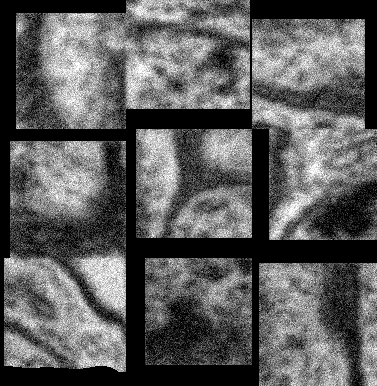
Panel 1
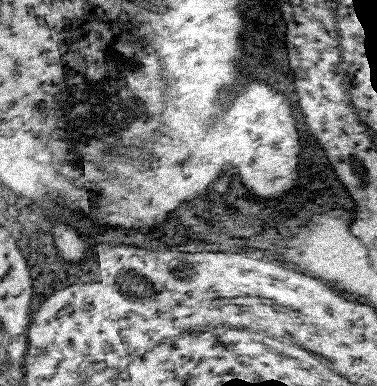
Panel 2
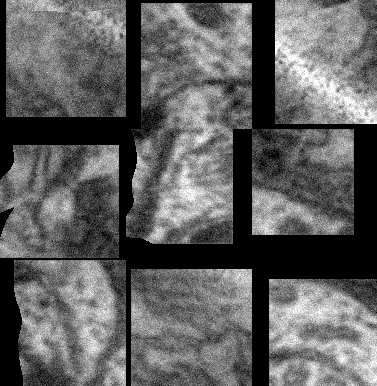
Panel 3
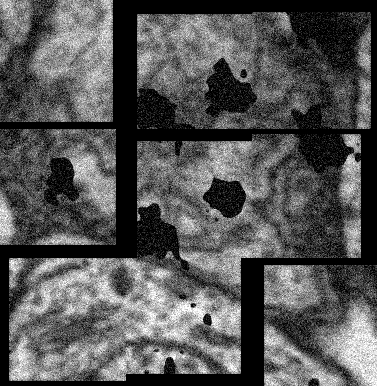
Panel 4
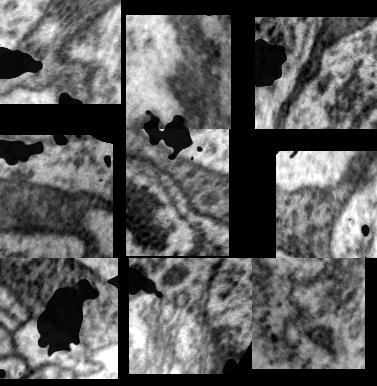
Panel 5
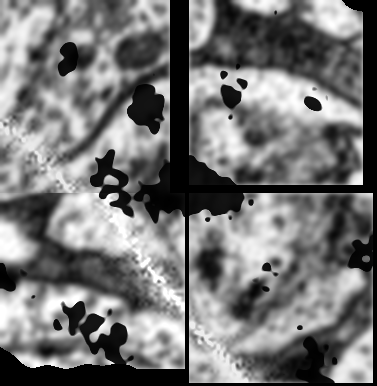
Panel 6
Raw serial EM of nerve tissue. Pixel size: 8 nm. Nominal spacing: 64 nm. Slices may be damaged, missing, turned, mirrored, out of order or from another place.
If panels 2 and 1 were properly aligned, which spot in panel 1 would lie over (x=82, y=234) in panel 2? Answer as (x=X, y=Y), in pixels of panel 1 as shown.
(x=237, y=134)

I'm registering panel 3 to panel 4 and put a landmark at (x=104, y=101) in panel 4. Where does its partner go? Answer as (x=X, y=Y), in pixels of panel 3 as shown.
(x=65, y=56)

